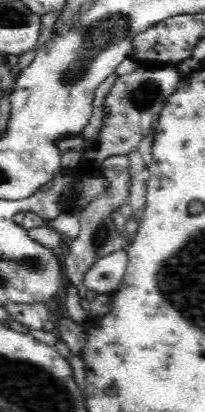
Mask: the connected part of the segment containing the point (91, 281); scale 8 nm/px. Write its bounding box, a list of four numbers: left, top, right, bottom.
[82,249,128,294]

